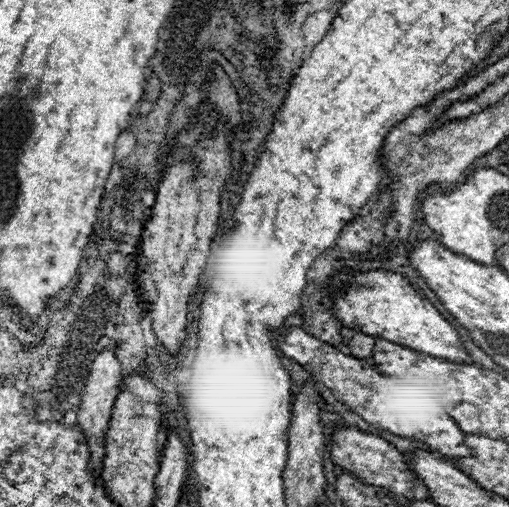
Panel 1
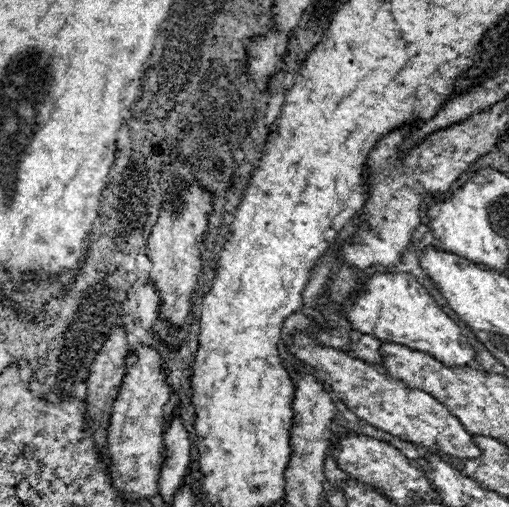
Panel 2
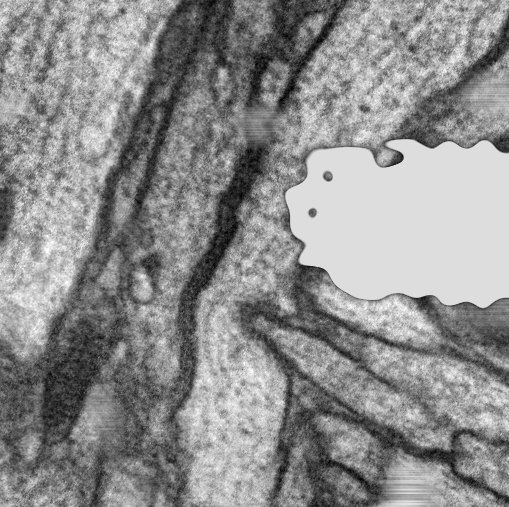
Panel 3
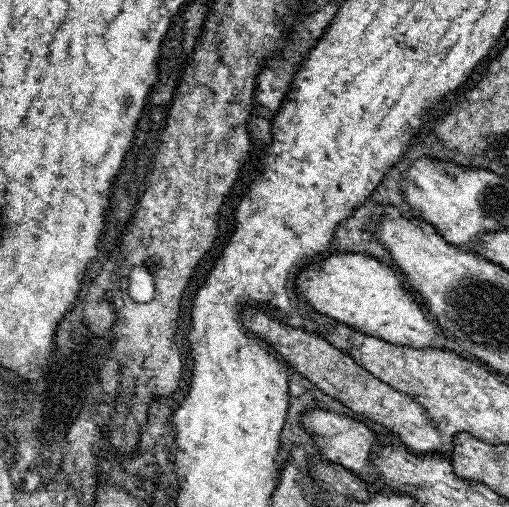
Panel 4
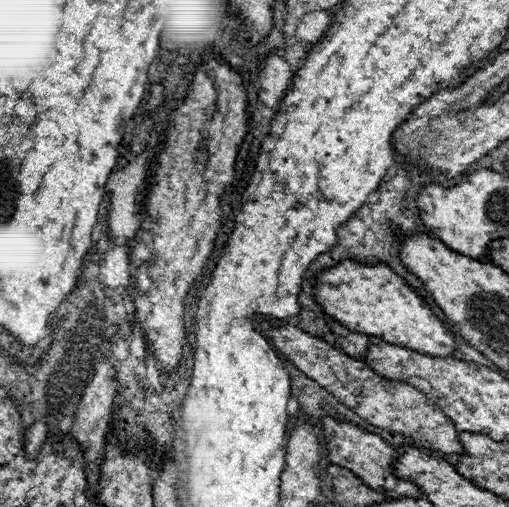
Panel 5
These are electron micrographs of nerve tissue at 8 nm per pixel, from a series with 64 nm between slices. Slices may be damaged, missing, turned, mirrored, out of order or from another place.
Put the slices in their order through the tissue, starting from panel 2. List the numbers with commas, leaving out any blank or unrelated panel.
2, 1, 5, 3, 4

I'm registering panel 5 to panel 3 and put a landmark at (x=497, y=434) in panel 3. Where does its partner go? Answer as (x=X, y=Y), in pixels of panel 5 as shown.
(x=497, y=434)

